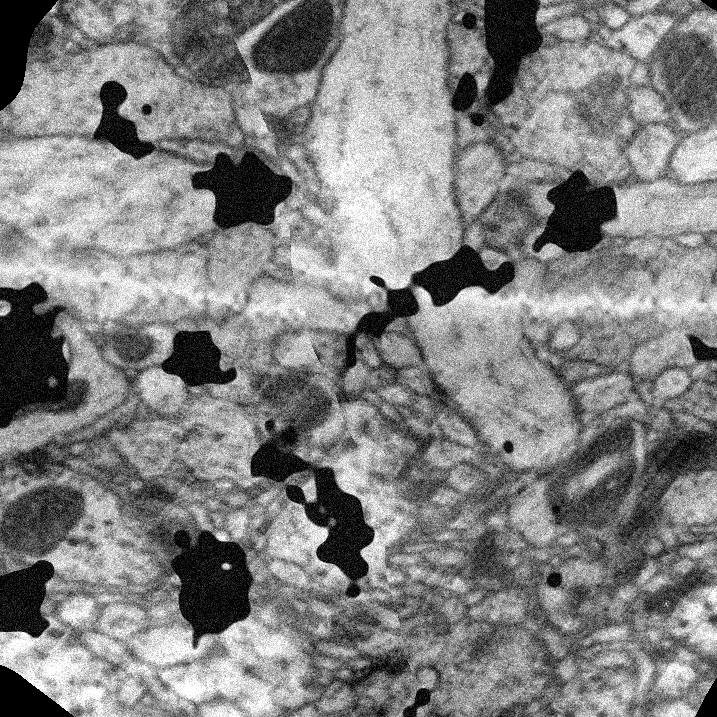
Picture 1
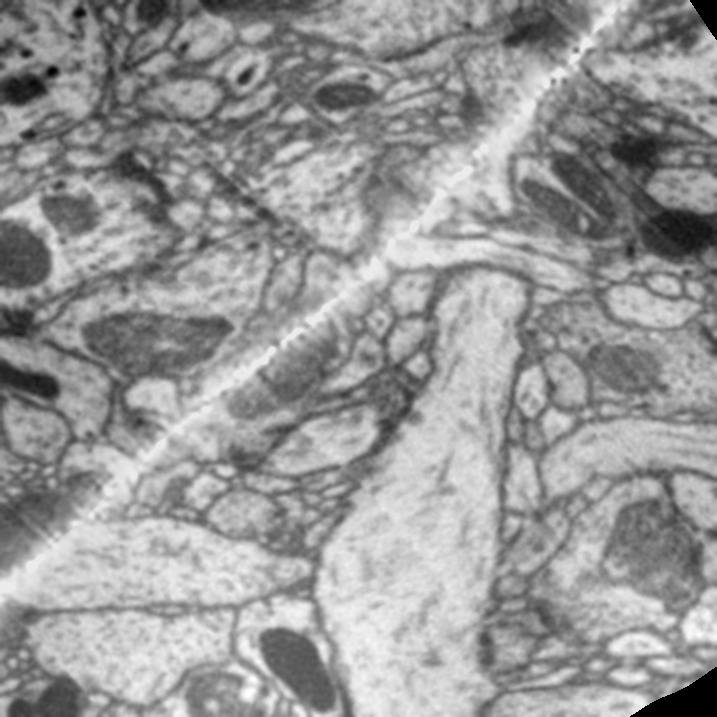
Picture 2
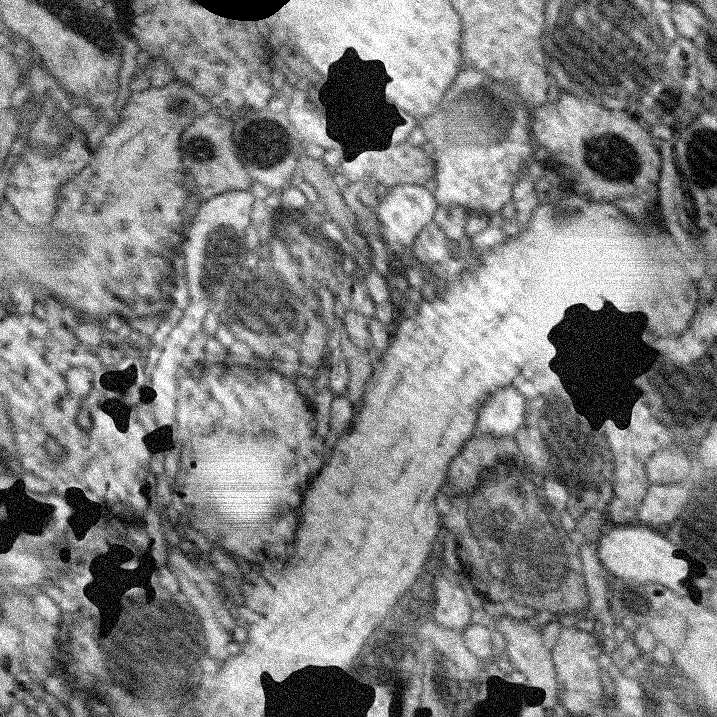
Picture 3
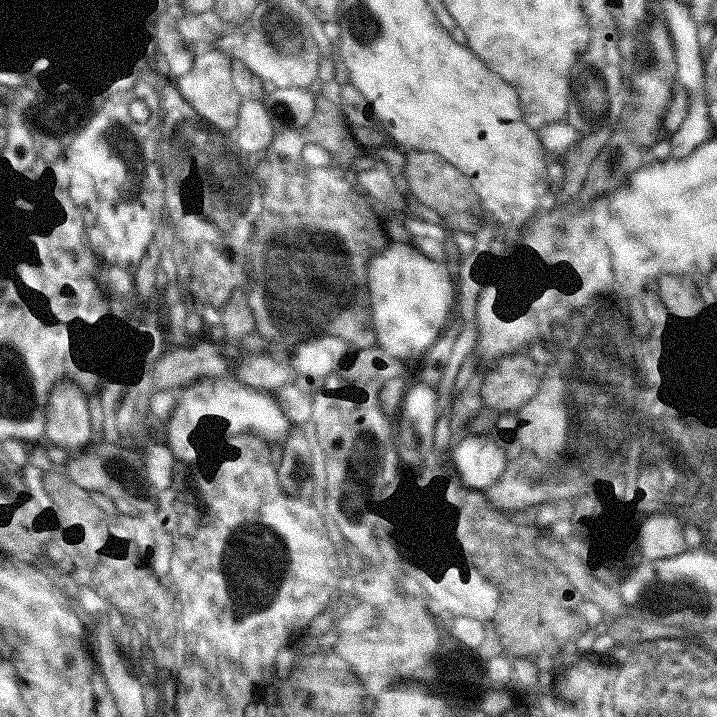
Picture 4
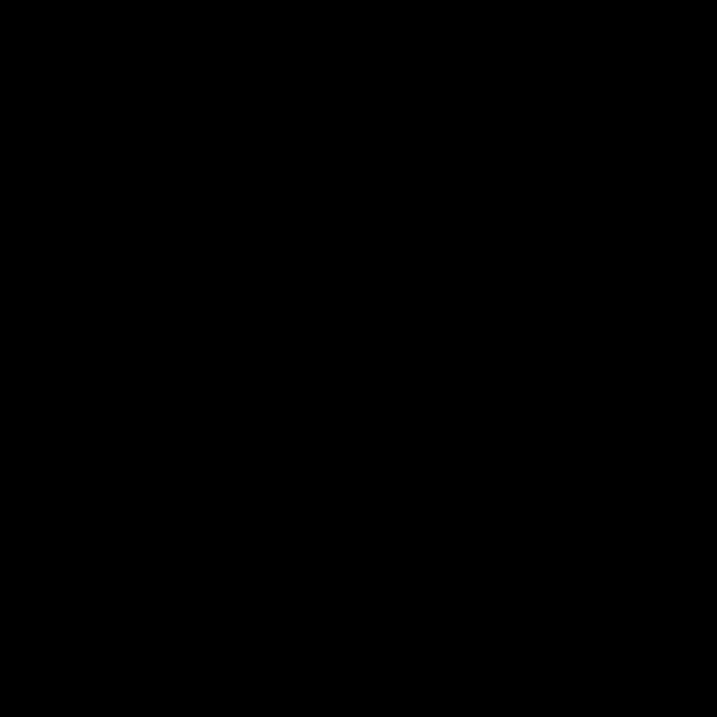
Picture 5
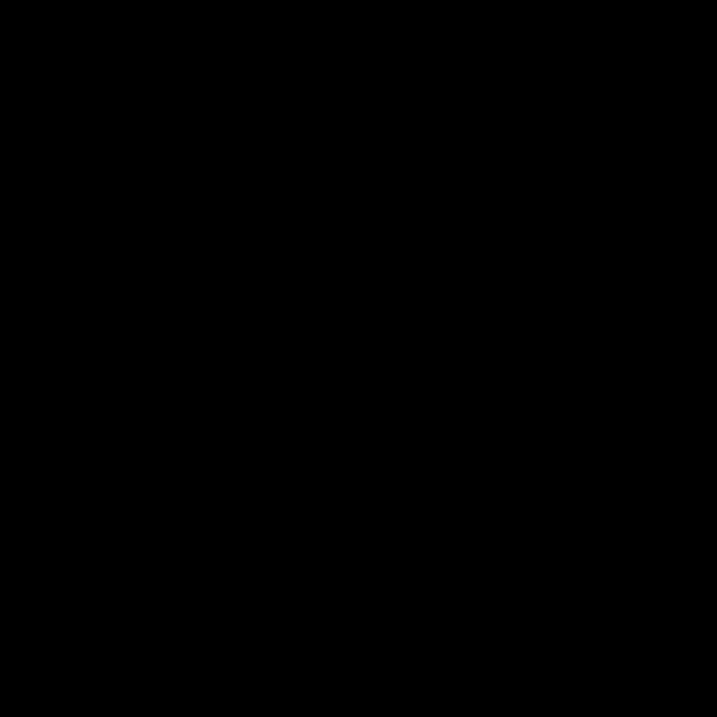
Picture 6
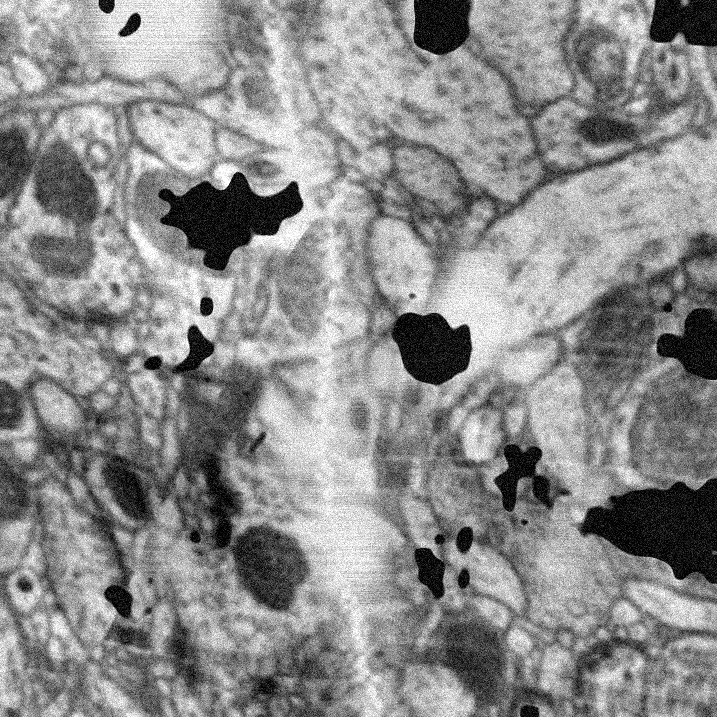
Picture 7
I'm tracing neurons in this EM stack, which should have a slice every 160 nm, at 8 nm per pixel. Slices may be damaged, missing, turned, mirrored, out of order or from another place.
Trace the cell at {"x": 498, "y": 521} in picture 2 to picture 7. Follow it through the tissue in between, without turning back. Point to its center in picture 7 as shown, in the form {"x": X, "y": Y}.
{"x": 624, "y": 222}

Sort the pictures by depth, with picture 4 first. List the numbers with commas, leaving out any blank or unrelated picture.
4, 7, 2, 1, 3

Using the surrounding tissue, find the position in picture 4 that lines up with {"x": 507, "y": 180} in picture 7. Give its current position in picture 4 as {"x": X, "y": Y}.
{"x": 507, "y": 192}

